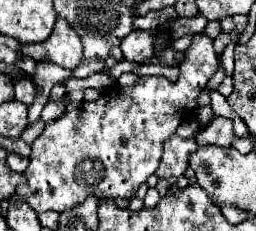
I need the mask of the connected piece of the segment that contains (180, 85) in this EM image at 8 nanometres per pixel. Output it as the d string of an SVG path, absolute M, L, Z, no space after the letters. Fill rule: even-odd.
M195 33L191 45L185 51L185 59L179 63L179 79L171 83L167 77L141 77L135 87L109 87L101 93L97 101L79 101L73 103L65 99L65 111L59 119L49 121L43 133L31 145L29 167L25 171L27 183L17 187L17 195L27 201L37 213L45 211L65 211L79 203L83 203L89 195L97 195L101 199L117 199L117 197L135 197L135 191L141 183L147 181L149 175L157 171L161 161L163 143L177 131L183 113L191 111L199 103L199 95L207 81L217 71L217 55L213 51L213 41L205 33Z

